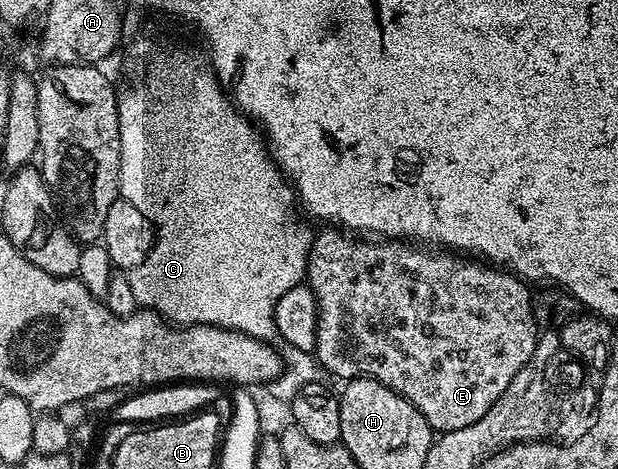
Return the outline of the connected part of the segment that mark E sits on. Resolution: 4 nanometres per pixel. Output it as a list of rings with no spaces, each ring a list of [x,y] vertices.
[[[341,228],[322,230],[325,231],[314,237],[313,247],[309,249],[307,271],[307,285],[313,289],[313,295],[317,298],[315,357],[322,371],[326,375],[334,374],[335,377],[341,378],[340,380],[373,378],[377,382],[381,382],[411,404],[415,404],[415,408],[419,408],[419,412],[435,432],[467,428],[478,422],[503,396],[508,385],[515,380],[515,376],[518,376],[520,370],[528,365],[536,350],[539,327],[533,318],[534,295],[531,293],[530,287],[508,269],[486,264],[473,256],[462,256],[457,252],[434,252],[432,249],[422,248],[409,240],[362,240]]]

